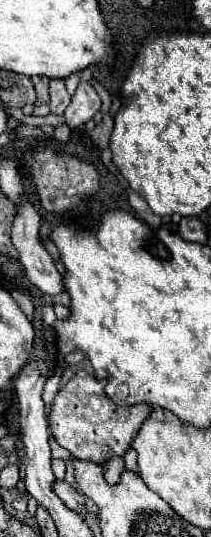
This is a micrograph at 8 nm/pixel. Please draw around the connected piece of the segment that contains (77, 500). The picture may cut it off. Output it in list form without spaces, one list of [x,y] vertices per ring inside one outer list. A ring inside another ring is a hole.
[[[54,481],[52,491],[64,501],[64,505],[68,509],[84,513],[84,495],[80,495],[72,485],[68,485],[66,481]]]

